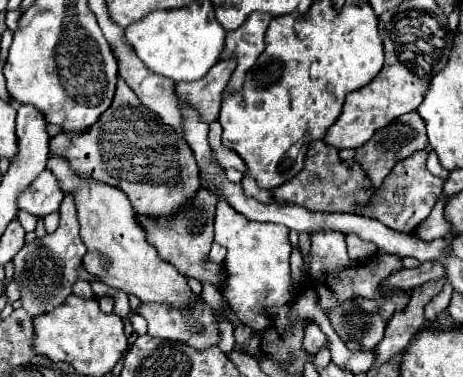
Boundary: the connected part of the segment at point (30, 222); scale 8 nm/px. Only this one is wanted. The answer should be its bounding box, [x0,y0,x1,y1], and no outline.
[17,210,38,232]

